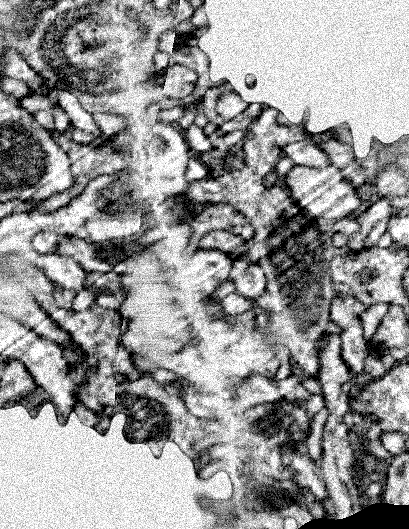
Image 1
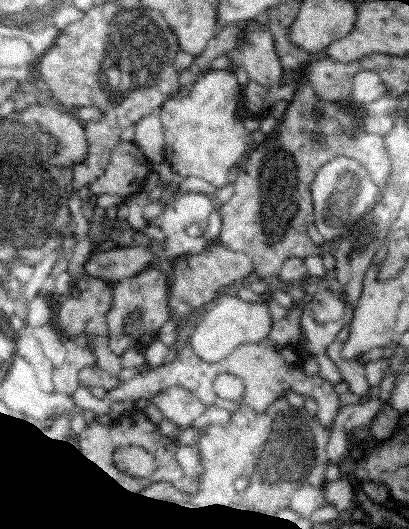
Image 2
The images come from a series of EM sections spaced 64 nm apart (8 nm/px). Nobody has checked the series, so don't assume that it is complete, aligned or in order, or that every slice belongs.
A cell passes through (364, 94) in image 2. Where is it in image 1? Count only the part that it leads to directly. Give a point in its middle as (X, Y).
(42, 243)

